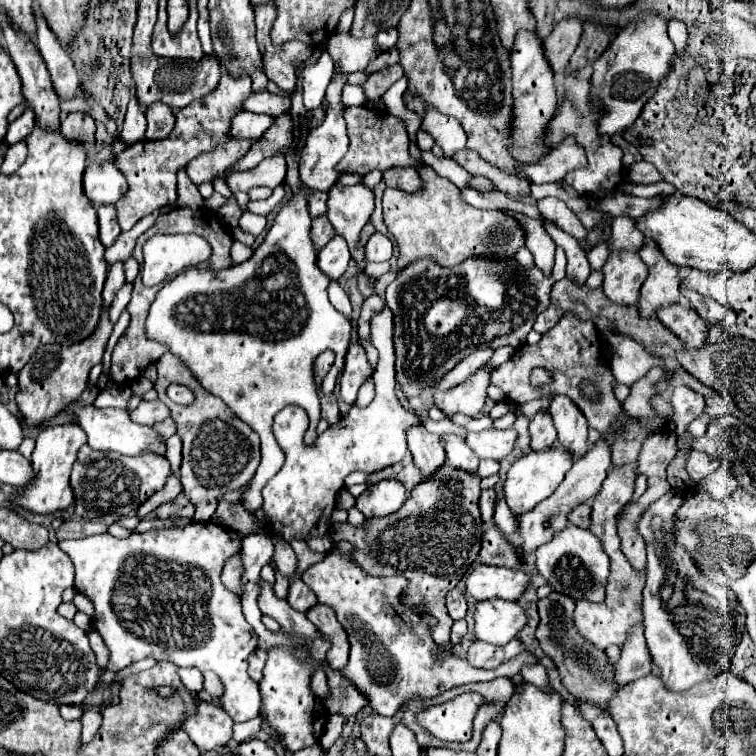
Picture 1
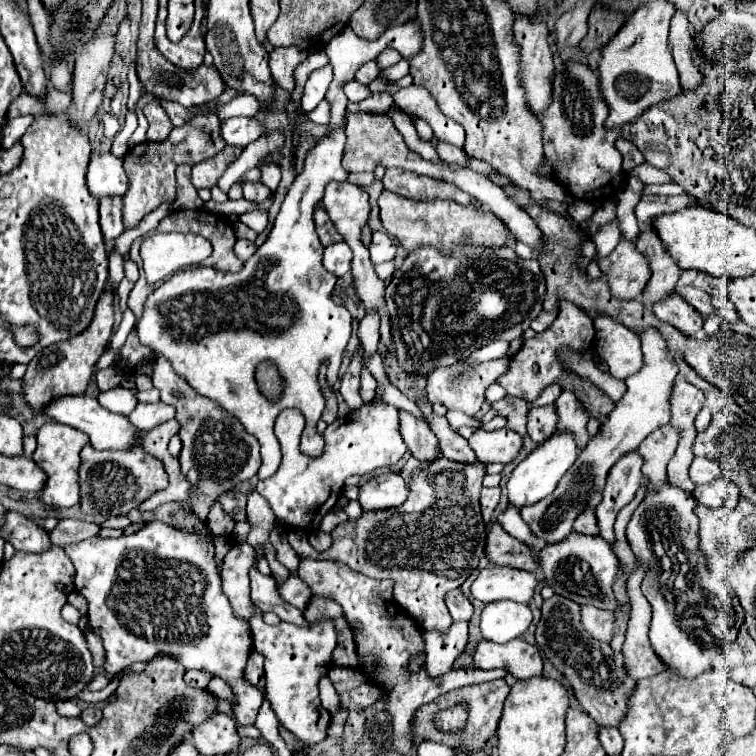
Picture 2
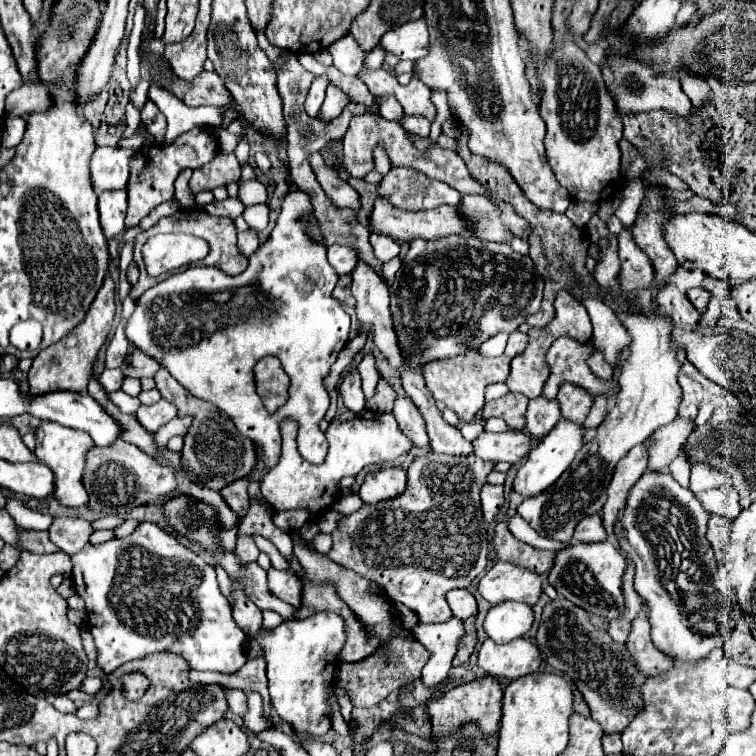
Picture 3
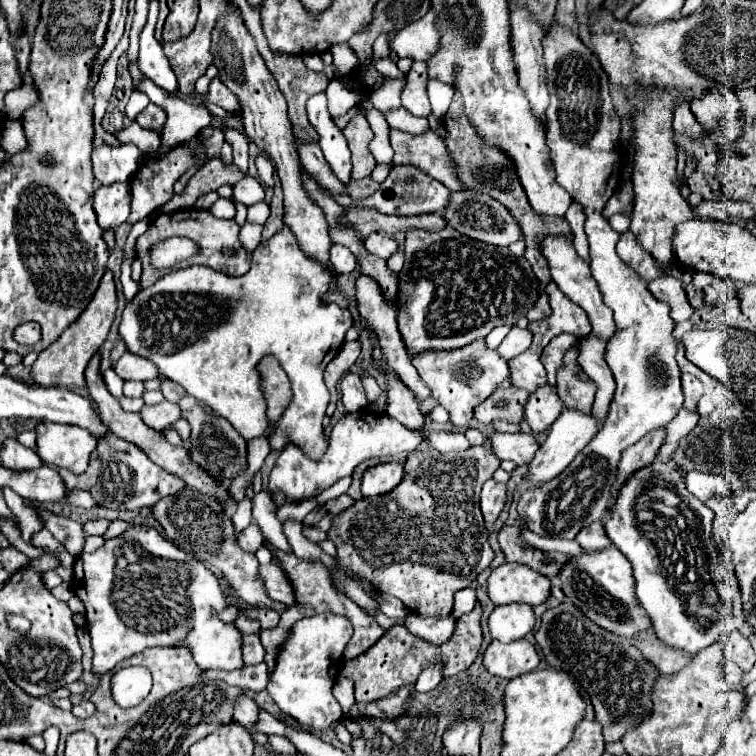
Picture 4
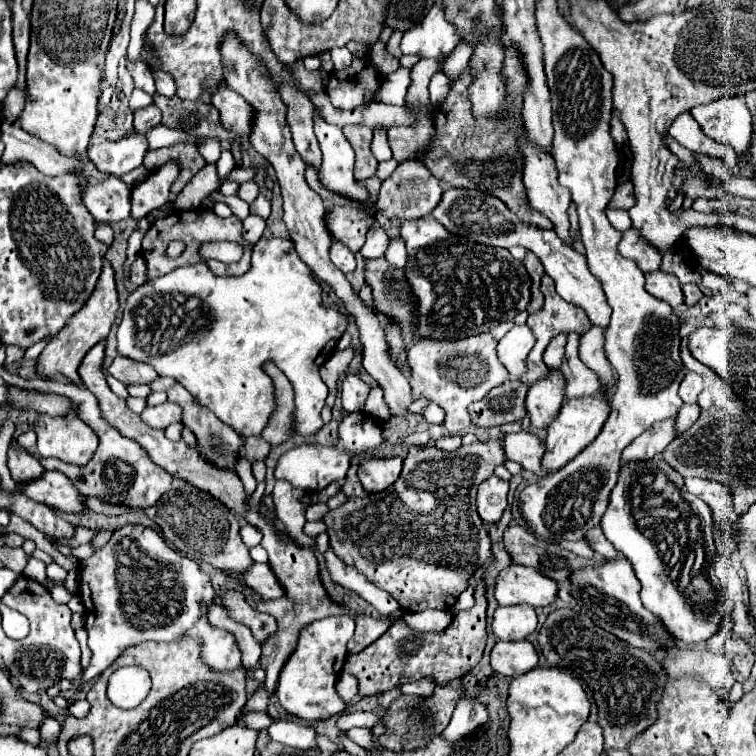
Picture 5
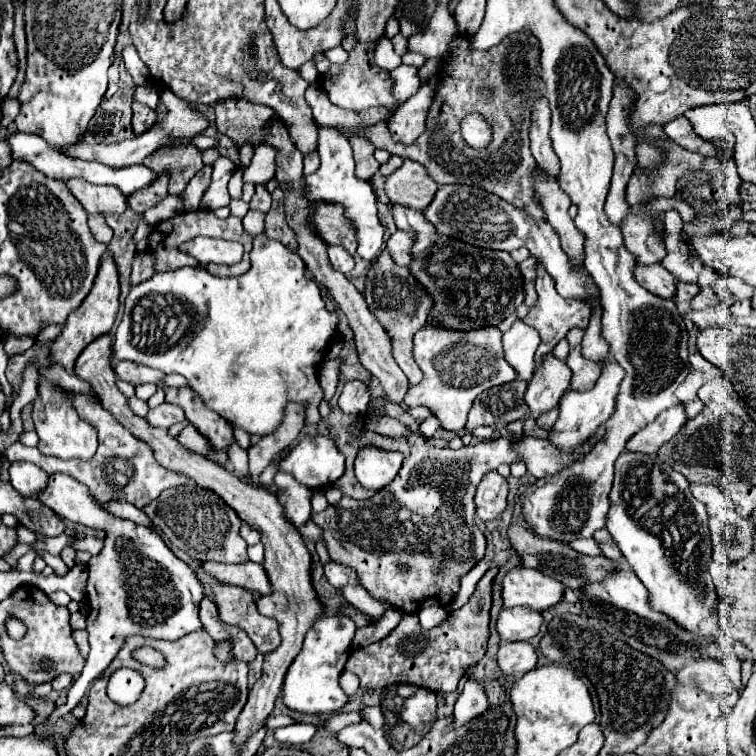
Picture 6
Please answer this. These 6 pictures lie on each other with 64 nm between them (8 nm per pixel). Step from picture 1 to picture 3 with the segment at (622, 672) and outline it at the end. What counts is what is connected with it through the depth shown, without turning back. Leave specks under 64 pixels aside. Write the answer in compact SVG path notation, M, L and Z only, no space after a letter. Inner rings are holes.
M644 608L632 622L632 630L628 634L626 642L628 650L636 658L636 664L640 664L640 670L646 676L656 676L668 672L676 660L672 656L666 656L660 652L650 638L650 624L648 624L648 608Z

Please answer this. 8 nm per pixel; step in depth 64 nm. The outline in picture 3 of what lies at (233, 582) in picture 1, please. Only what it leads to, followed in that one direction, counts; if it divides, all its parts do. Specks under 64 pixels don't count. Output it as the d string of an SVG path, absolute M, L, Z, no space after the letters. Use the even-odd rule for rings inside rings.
M248 534L248 536L238 536L238 544L236 544L236 550L234 550L234 552L236 552L236 556L240 556L242 562L246 562L246 560L256 560L258 554L260 554L260 550L258 550L252 534ZM236 582L232 584L232 594L236 598L236 604L232 608L232 616L236 624L248 636L256 636L256 632L262 628L262 612L256 608L256 604L248 600L248 596L244 596L244 588L240 588L240 584Z

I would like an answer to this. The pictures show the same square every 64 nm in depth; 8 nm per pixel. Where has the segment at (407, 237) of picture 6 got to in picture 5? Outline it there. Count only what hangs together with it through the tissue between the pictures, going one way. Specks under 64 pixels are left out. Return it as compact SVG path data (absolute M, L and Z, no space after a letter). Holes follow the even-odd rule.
M390 240L388 250L386 250L386 258L392 266L404 268L404 264L406 264L406 244L404 244L404 240Z

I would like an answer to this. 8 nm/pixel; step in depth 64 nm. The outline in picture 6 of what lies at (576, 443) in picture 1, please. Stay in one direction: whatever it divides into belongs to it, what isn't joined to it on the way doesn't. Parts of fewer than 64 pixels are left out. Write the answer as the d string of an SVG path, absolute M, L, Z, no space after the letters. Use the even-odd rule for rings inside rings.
M572 328L566 336L570 342L570 354L566 358L566 364L572 368L572 384L570 388L592 388L600 376L600 366L594 360L588 360L582 356L582 328Z

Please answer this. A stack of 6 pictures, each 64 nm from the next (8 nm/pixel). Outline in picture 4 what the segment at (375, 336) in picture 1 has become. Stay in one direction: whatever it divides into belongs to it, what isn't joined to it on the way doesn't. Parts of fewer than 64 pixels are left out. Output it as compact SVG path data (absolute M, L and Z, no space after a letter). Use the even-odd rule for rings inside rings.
M370 410L352 412L352 414L346 414L342 420L336 422L332 436L330 436L330 448L326 450L326 454L318 462L310 460L298 446L288 444L282 450L282 454L278 456L278 462L270 474L268 488L270 488L270 492L274 492L274 490L286 492L288 500L292 504L298 504L298 502L304 502L308 498L314 498L316 494L320 494L322 490L326 490L328 486L338 482L342 476L350 476L360 462L370 460L370 458L394 456L394 454L400 454L404 450L412 452L422 442L424 442L422 434L408 430L400 422L392 420L388 414L380 416L380 414L372 414Z

